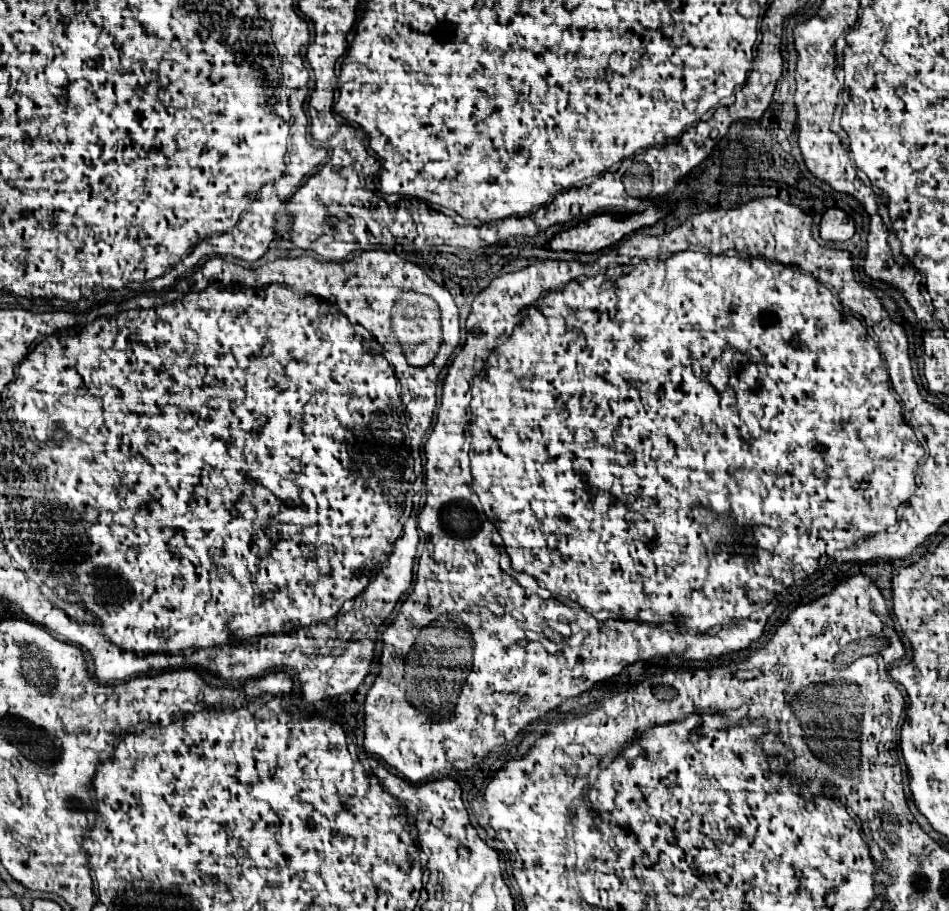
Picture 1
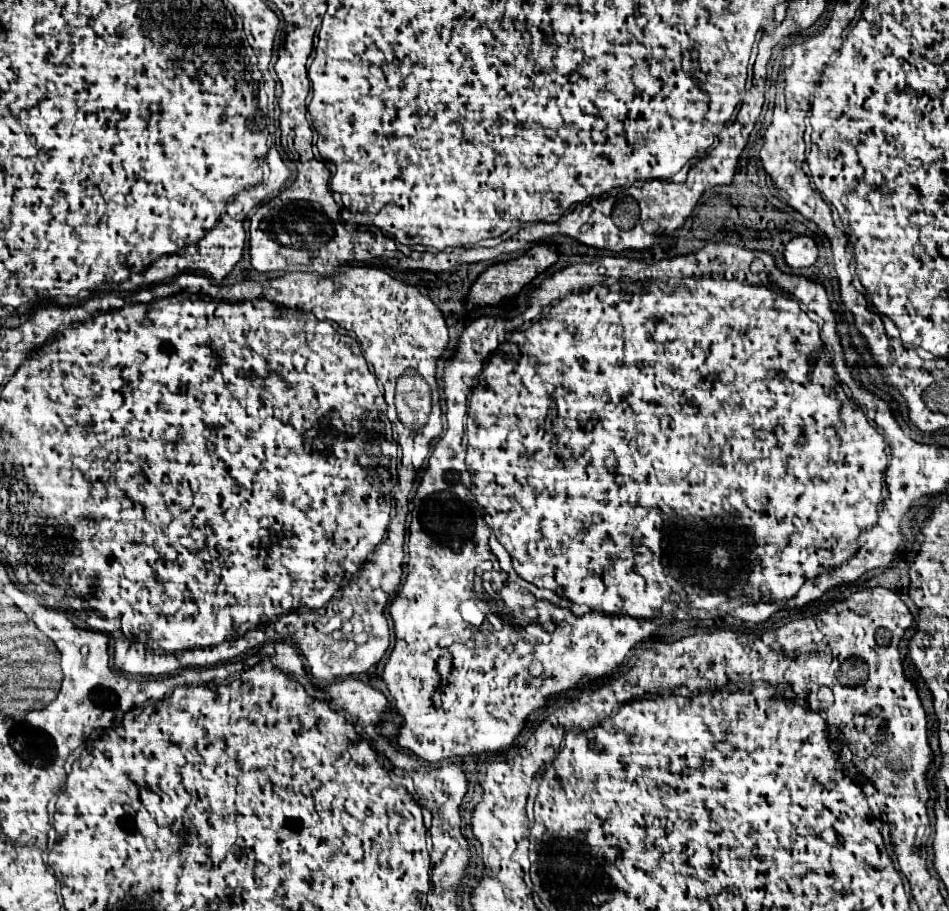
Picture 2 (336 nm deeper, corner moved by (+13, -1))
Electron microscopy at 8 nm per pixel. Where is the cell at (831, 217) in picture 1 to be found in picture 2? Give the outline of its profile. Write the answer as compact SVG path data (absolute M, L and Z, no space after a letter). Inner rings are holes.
M800 235L794 237L786 247L784 247L784 261L790 269L804 269L810 267L818 257L818 249L812 237Z

